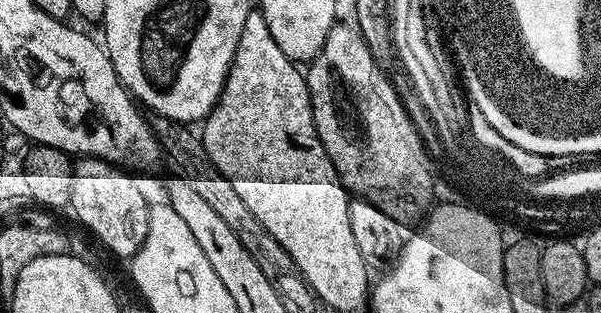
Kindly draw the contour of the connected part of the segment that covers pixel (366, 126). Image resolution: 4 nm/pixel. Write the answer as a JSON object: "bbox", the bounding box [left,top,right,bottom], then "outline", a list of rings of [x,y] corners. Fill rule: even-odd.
{"bbox":[306,23,435,223],"outline":[[[336,23],[319,54],[306,66],[307,90],[317,135],[339,180],[356,198],[373,203],[395,221],[411,223],[414,217],[422,218],[428,212],[435,181],[431,178],[431,161],[427,158],[429,150],[411,122],[402,96],[398,92],[395,94],[390,79],[382,71],[356,26]]]}

